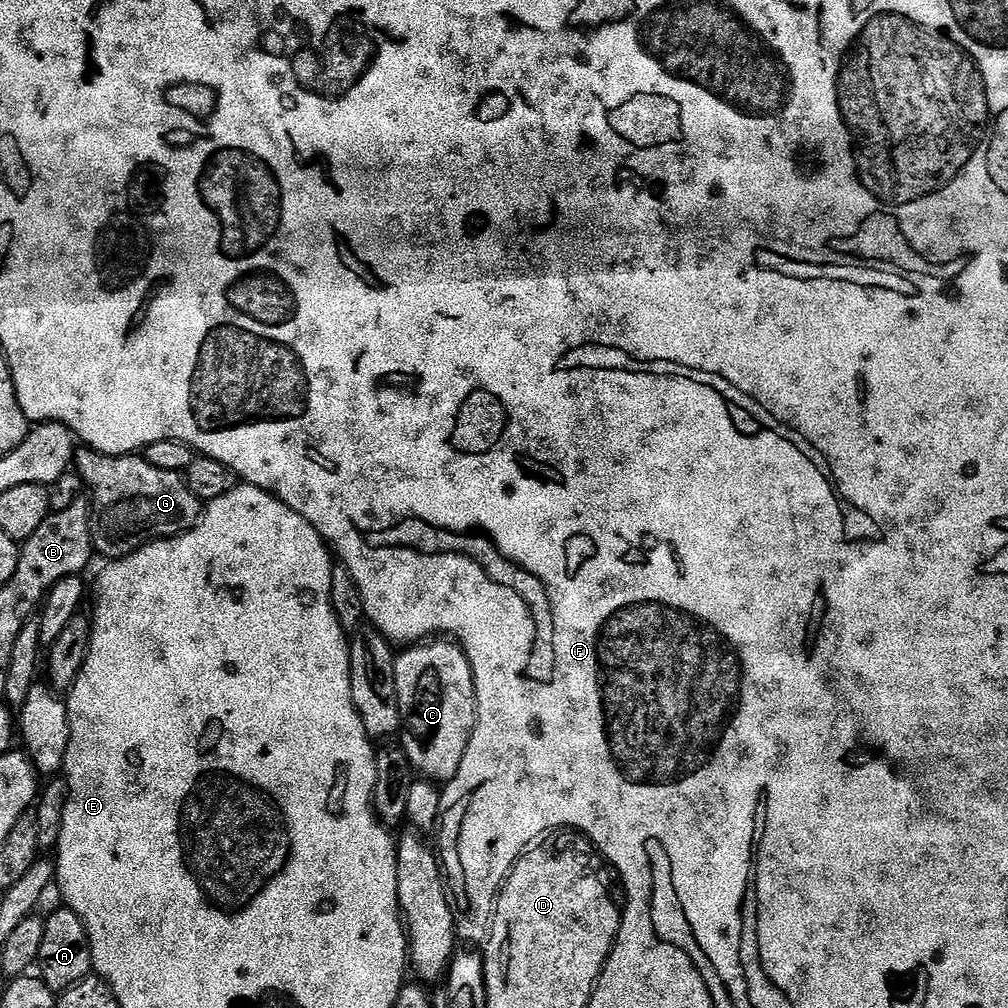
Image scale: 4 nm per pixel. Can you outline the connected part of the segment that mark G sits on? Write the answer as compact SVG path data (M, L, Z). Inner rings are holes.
M84 446L75 453L74 468L90 493L93 549L109 561L121 560L153 540L189 532L200 523L202 501L190 490L187 479L179 472L150 466L143 455L106 456Z

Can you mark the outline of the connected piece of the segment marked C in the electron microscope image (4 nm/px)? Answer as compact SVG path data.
M448 638L417 642L397 655L394 682L402 721L398 744L412 763L413 773L433 782L452 780L476 725L476 683L466 654Z

